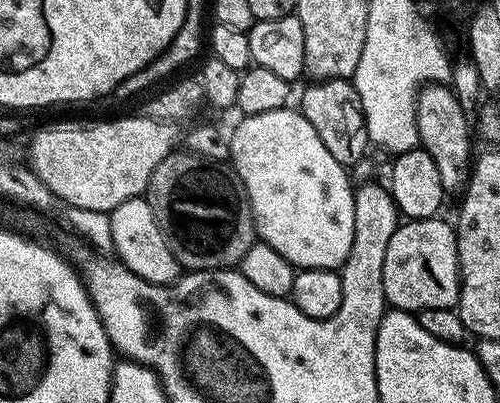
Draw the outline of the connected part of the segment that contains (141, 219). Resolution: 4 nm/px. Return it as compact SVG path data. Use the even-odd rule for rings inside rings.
M146 197L130 198L120 204L116 210L110 211L111 244L118 261L128 270L132 270L141 280L152 282L158 286L165 286L180 277L179 261L171 254L169 244L157 224L151 211L151 204Z

